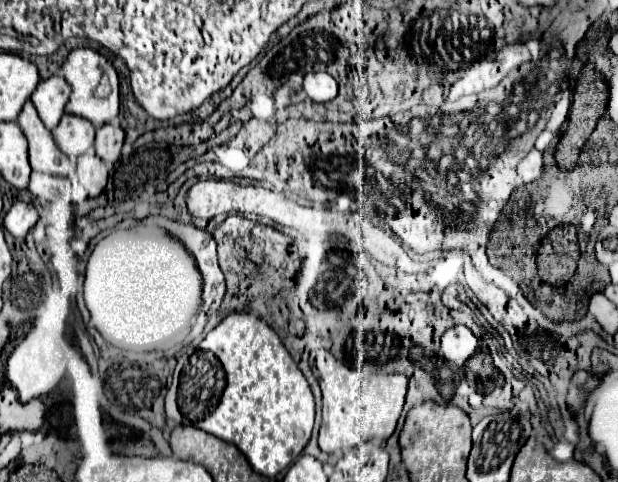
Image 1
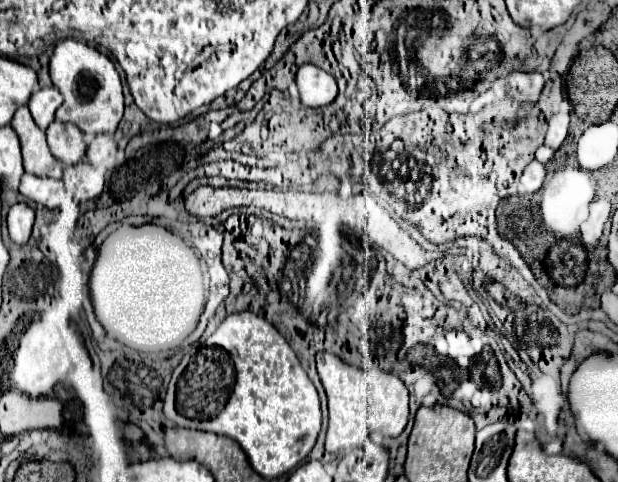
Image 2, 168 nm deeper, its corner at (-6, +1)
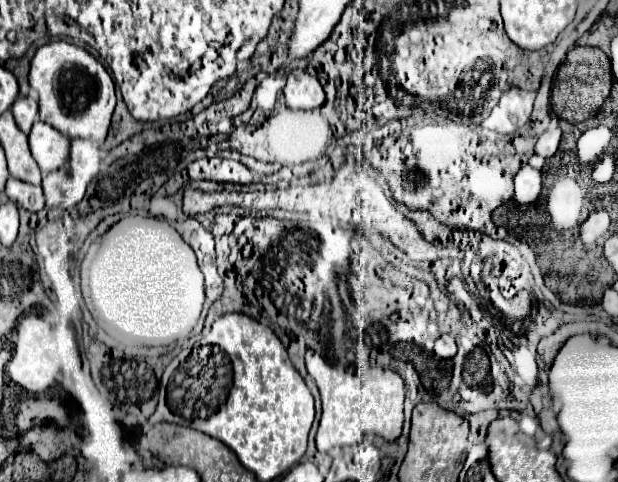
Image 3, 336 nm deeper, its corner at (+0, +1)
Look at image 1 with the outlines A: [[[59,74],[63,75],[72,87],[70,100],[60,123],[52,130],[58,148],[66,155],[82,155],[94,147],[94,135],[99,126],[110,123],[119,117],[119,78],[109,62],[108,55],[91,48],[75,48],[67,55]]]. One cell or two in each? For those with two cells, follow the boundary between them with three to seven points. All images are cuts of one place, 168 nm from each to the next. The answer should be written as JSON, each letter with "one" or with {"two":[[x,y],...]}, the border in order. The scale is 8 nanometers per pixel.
{"A":{"two":[[65,113],[83,116],[97,127]]}}

